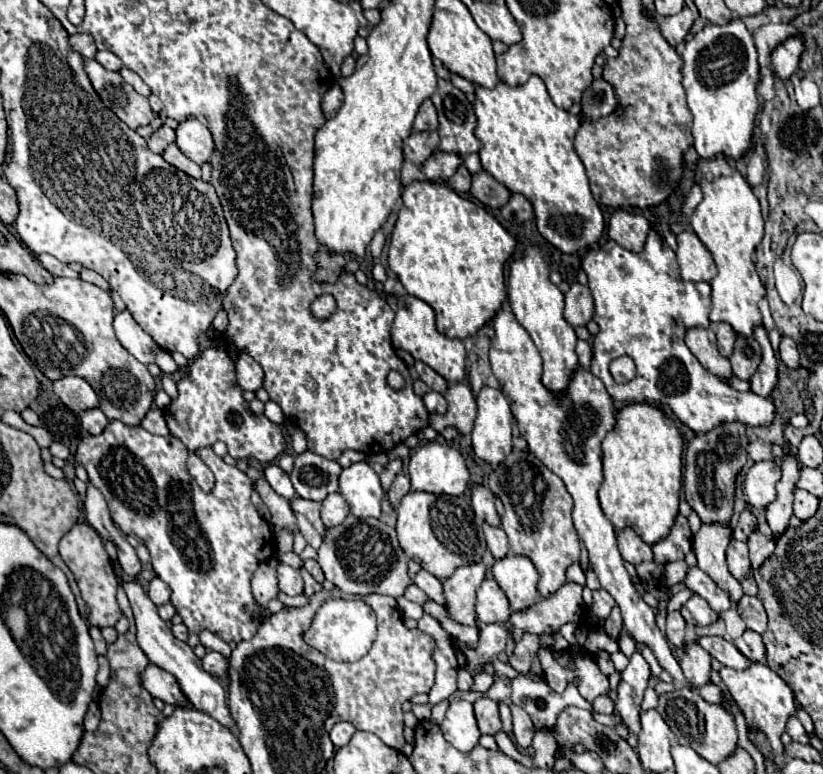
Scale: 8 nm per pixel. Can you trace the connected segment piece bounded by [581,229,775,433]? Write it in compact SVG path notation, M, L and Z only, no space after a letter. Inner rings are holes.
M651 229L647 241L639 253L627 251L619 247L615 241L605 241L599 249L589 249L581 259L583 271L589 277L589 289L595 299L595 315L593 321L599 325L599 333L593 337L593 359L591 359L591 373L599 377L609 395L619 403L655 403L669 407L675 417L685 423L695 433L711 431L721 423L741 421L747 427L767 425L775 417L775 405L769 399L763 399L755 393L739 393L719 381L715 375L707 373L707 369L697 361L697 357L685 345L687 329L700 326L708 328L710 325L709 309L711 309L711 287L709 283L691 283L679 279L677 257L671 247L663 243L663 237ZM673 319L681 321L681 327L673 325ZM629 355L635 361L635 377L619 385L613 381L609 363L617 357Z

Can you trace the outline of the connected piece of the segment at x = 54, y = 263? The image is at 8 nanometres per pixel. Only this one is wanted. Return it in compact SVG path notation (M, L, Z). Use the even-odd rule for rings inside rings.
M39 255L39 261L41 261L41 265L43 265L51 275L71 277L71 279L77 279L77 277L79 277L79 273L77 273L77 271L71 271L65 263L57 261L57 259L55 259L55 257L51 257L51 255Z

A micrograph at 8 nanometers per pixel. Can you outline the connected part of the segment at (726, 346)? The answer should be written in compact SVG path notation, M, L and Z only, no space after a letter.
M711 323L711 329L715 331L717 335L717 345L719 345L719 351L721 355L729 357L731 351L733 351L733 343L735 343L735 331L731 329L731 325L727 323Z

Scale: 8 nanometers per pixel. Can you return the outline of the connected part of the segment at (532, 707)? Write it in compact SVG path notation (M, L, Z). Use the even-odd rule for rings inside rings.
M517 675L513 681L511 681L511 687L513 687L513 703L523 707L535 729L553 729L555 725L555 719L557 715L569 707L569 705L575 705L575 707L581 707L581 709L587 709L593 713L593 717L603 723L603 725L609 725L609 727L617 727L621 725L621 717L617 713L613 715L601 715L601 713L595 713L591 703L587 703L575 685L567 685L567 689L563 693L555 693L545 681L533 681L531 677L527 675Z

